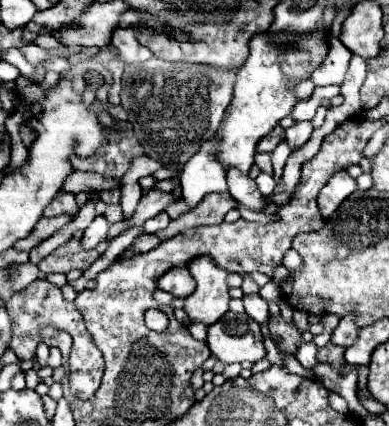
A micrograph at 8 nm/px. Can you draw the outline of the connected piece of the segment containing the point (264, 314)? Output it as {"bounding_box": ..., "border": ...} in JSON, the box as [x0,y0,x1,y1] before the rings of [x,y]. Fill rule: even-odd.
{"bounding_box":[243,293,269,323],"border":[[[257,293],[255,295],[243,295],[243,303],[245,303],[245,313],[249,317],[253,317],[257,323],[263,323],[269,317],[267,303]]]}

